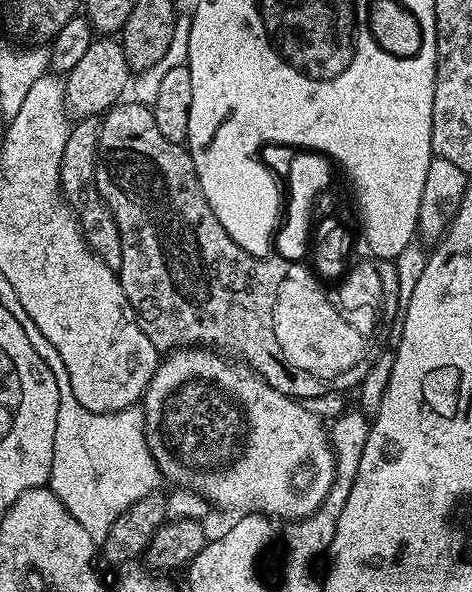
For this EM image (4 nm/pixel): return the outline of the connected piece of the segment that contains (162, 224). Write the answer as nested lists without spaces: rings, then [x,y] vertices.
[[[119,101],[101,116],[96,189],[120,229],[122,266],[117,268],[116,274],[140,329],[157,351],[169,353],[197,346],[217,349],[244,361],[245,366],[272,385],[272,389],[291,399],[310,401],[306,399],[331,394],[326,383],[296,371],[292,359],[284,355],[278,341],[278,317],[272,313],[272,303],[278,295],[280,273],[288,271],[293,262],[277,257],[258,259],[232,241],[220,225],[212,205],[208,205],[208,197],[204,197],[189,150],[161,135],[151,108],[133,101]]]

